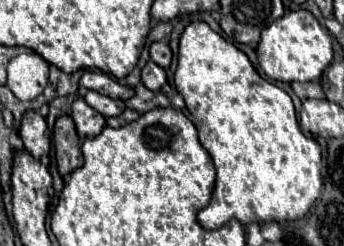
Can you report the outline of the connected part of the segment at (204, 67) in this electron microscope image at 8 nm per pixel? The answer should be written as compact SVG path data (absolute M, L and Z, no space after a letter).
M205 21L189 23L179 41L175 87L185 99L189 119L199 129L199 141L209 151L217 169L213 199L209 207L199 211L199 223L205 229L217 229L233 217L241 223L253 219L283 221L299 219L309 211L323 187L321 147L315 139L307 139L301 133L291 97L277 85L265 81L241 49L215 33Z

